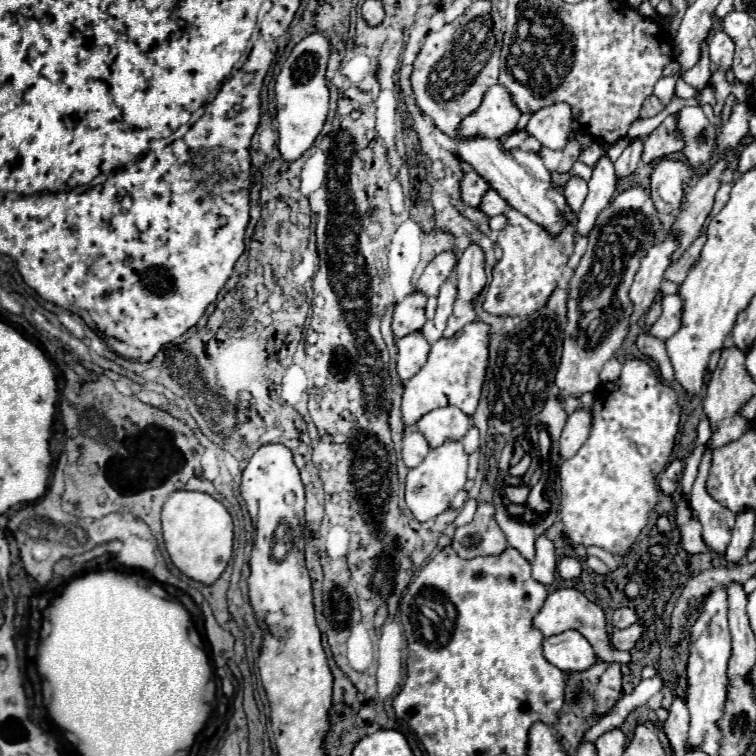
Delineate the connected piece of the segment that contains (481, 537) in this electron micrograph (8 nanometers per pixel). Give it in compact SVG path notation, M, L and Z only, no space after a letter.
M480 504L474 520L462 528L456 528L452 548L466 560L476 556L496 556L508 548L506 536L500 532L500 526L494 520L492 504Z

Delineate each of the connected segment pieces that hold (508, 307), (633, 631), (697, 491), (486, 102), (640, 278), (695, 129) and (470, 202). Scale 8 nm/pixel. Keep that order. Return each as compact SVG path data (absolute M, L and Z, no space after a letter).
M510 208L504 212L506 226L500 230L500 236L496 240L496 246L500 248L500 258L496 266L492 268L492 280L484 286L484 300L482 308L492 316L532 316L532 312L544 308L548 302L548 296L556 290L558 280L562 276L562 270L568 262L570 252L574 250L574 224L566 224L560 234L552 236L544 226L528 220L528 216L520 214L518 210Z
M632 624L632 626L624 628L624 630L614 630L612 636L610 636L612 648L616 648L616 650L632 650L634 644L638 642L642 630L644 628L640 624Z
M708 450L704 452L698 478L692 486L690 504L698 512L698 520L704 528L704 532L702 532L704 542L710 546L710 550L724 554L728 540L730 540L734 514L728 512L728 508L720 506L716 500L712 500L712 496L708 496L708 492L704 490L704 470L710 470L710 452Z
M496 84L484 94L480 108L460 122L460 136L464 136L464 140L472 140L472 136L500 138L514 130L520 116L522 114L512 104L510 94Z
M666 228L664 234L666 236L662 236L662 240L656 246L652 246L648 250L648 254L644 256L640 270L634 278L634 284L630 288L630 300L634 304L634 310L630 316L632 324L638 322L640 316L644 316L648 312L648 308L652 306L652 302L656 300L660 284L664 282L664 272L668 268L670 254L678 246L678 240L670 238L670 228Z
M684 106L676 112L676 132L684 142L680 154L692 168L698 168L710 160L720 126L710 124L700 106Z
M474 170L466 172L462 182L460 182L460 198L466 206L478 206L482 194L488 190L488 182L484 178L480 178Z

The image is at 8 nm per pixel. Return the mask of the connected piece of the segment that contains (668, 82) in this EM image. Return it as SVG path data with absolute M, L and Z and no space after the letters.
M677 76L661 77L655 84L653 95L657 96L666 108L670 101L675 98L675 84Z

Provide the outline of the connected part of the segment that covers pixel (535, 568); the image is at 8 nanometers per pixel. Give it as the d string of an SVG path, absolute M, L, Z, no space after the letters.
M540 536L536 540L536 558L532 562L532 578L538 580L540 584L548 586L554 582L554 574L556 574L554 544L546 536Z

